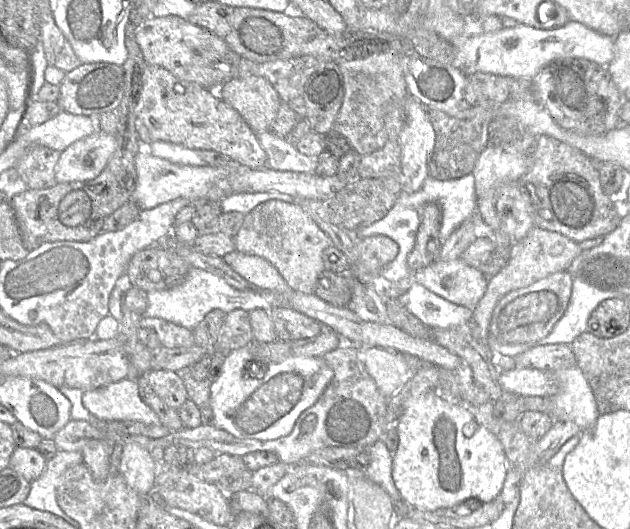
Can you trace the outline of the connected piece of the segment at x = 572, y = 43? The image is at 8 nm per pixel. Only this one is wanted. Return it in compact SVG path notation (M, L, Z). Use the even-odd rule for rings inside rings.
M569 20L565 25L540 30L519 24L491 33L479 33L454 41L457 67L468 73L485 72L513 79L530 79L548 63L564 58L585 59L607 66L614 58L614 38L598 33L584 24Z

